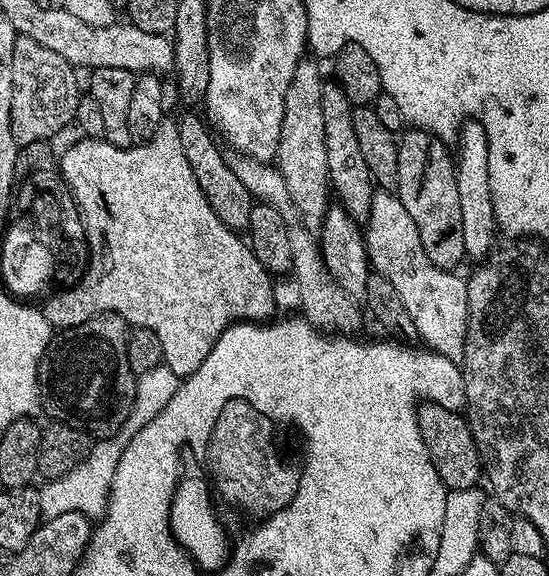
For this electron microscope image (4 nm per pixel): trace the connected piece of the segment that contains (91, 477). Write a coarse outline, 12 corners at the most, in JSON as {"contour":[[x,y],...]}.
{"contour":[[167,365],[136,378],[120,432],[39,486],[45,518],[104,515],[122,451],[178,391]]}

